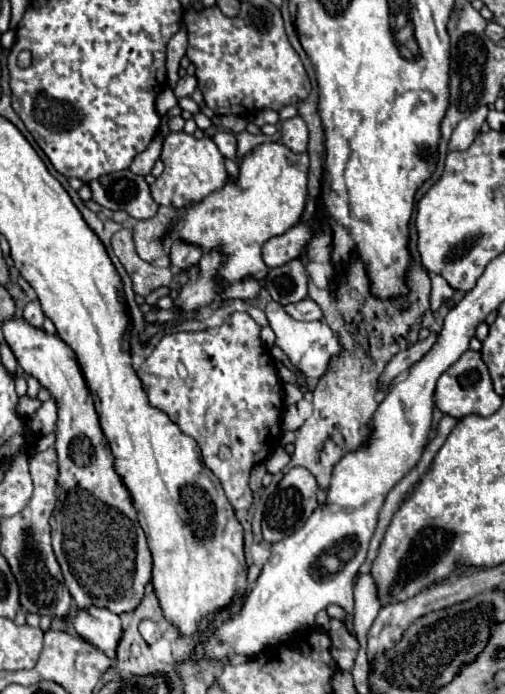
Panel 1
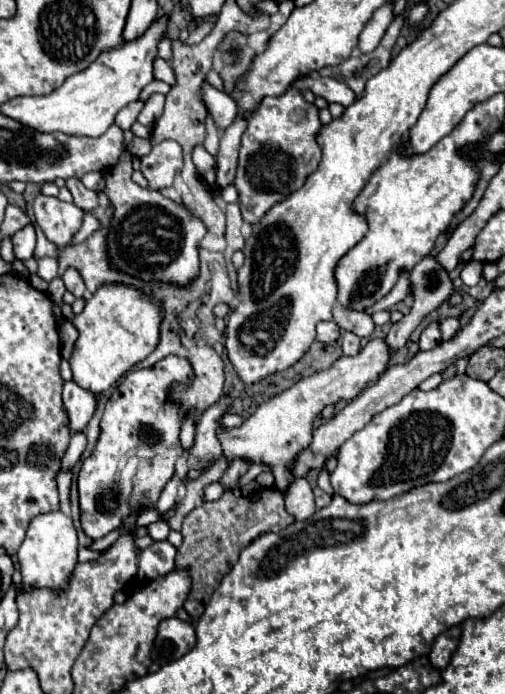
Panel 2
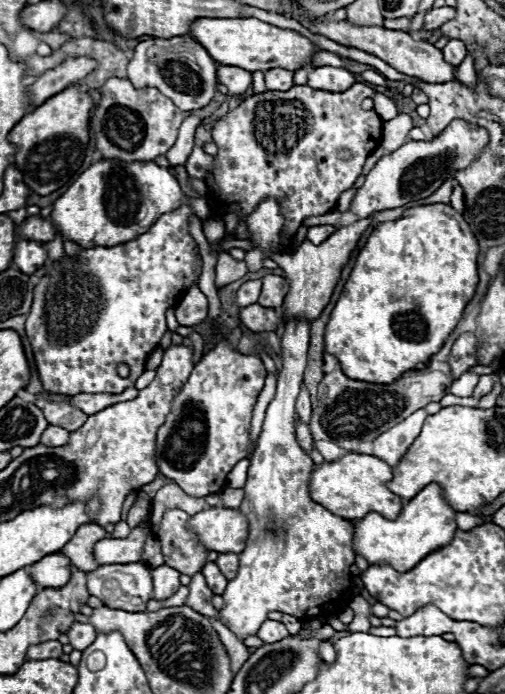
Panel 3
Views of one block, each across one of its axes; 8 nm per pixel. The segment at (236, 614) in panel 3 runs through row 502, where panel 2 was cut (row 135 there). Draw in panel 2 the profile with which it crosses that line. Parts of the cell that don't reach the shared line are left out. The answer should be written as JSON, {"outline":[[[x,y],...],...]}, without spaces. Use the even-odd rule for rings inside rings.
{"outline":[[[294,86],[282,96],[266,96],[258,110],[252,112],[242,134],[238,170],[234,178],[244,222],[258,224],[268,208],[280,200],[286,200],[292,192],[304,186],[304,180],[318,168],[322,160],[322,148],[316,142],[320,128],[322,122],[318,108],[308,104]]]}

